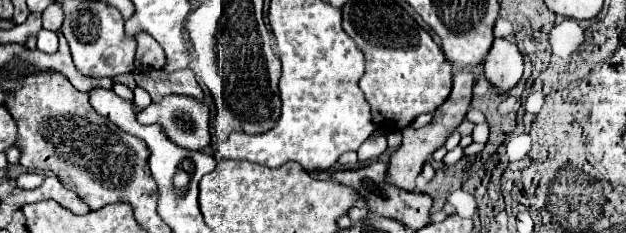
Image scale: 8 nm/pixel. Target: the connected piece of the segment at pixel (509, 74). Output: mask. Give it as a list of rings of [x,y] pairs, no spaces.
[[[496,37],[484,63],[486,79],[498,89],[512,89],[522,77],[522,53],[504,37]]]

